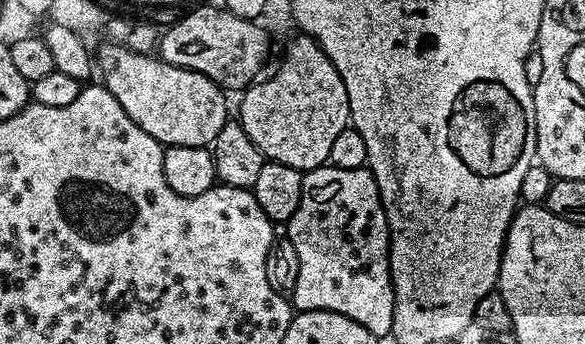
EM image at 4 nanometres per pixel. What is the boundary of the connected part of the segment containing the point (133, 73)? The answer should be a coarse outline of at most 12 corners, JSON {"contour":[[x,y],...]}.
{"contour":[[123,46],[96,50],[101,85],[155,140],[205,146],[227,91]]}

